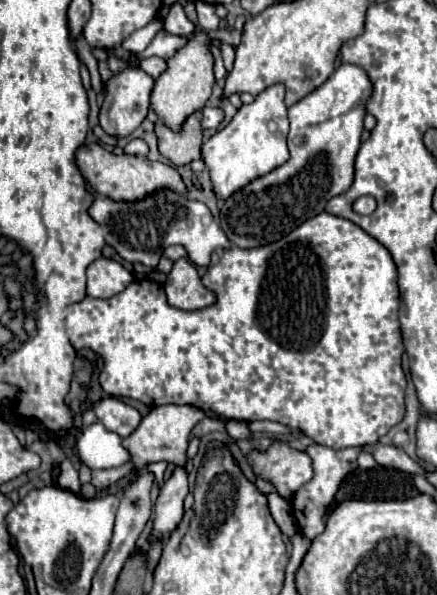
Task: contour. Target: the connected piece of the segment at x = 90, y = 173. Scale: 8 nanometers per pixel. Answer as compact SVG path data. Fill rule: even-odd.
M99 143L83 145L77 151L75 159L77 159L77 167L81 169L83 177L95 187L95 191L113 201L141 201L143 197L149 197L151 193L159 189L171 189L179 195L187 195L187 185L183 183L177 169L165 163L139 159L133 155L113 155L105 151Z

